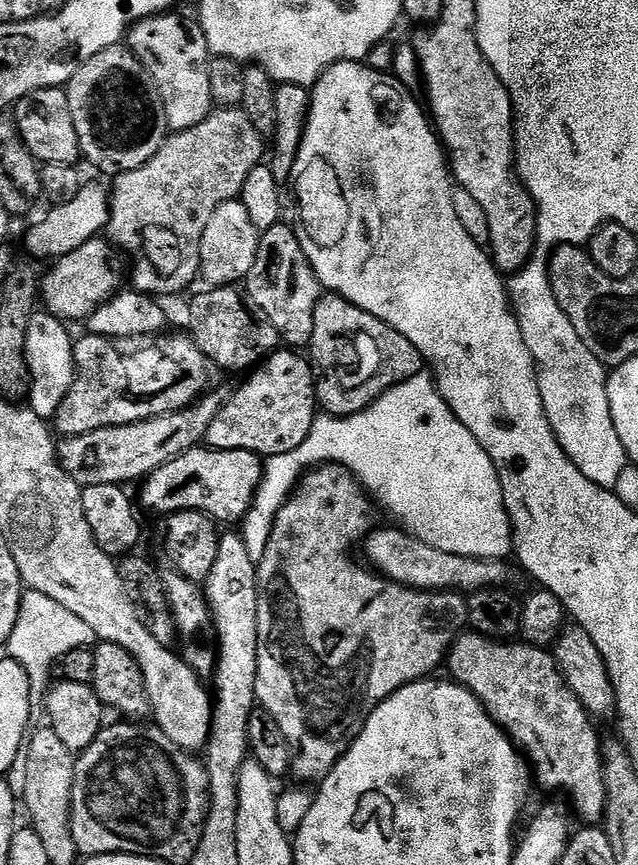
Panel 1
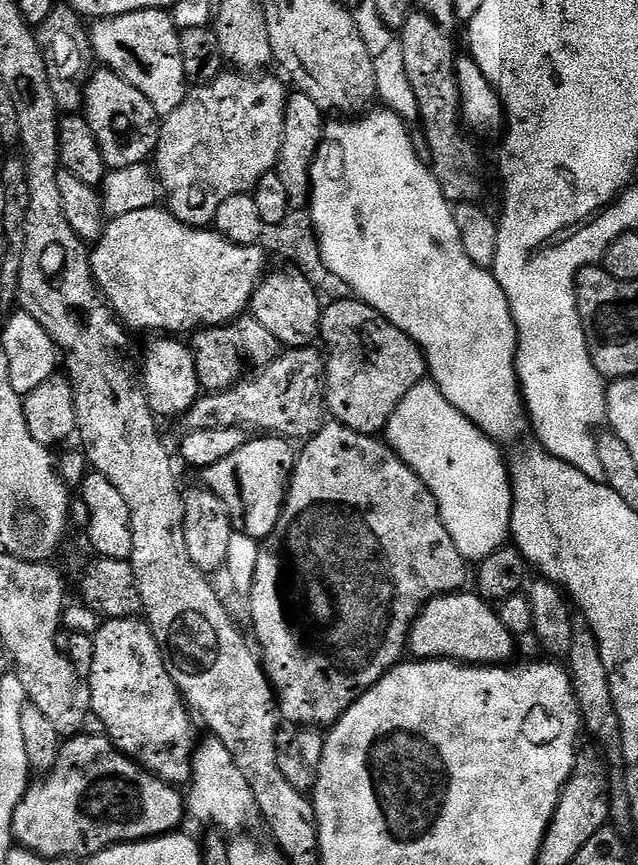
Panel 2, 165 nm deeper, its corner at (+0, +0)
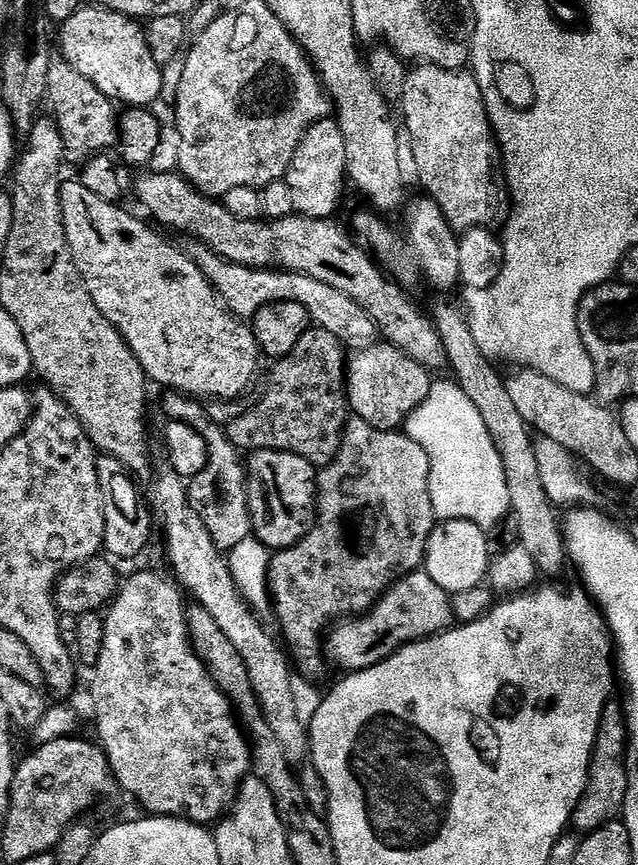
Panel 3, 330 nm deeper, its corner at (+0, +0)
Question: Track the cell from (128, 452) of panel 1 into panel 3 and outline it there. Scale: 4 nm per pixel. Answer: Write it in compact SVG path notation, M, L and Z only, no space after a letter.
M310 326L298 346L290 350L288 356L281 356L275 361L276 385L253 406L249 412L233 418L226 424L230 442L241 453L251 454L262 450L278 450L298 454L317 466L329 464L340 449L340 440L344 437L344 426L350 419L348 397L346 395L346 348L330 330Z

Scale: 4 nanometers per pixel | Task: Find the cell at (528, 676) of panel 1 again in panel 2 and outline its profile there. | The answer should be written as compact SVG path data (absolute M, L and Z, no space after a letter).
M468 591L434 598L416 615L408 631L407 651L411 655L413 652L417 661L450 660L469 666L504 666L513 659L517 641L506 630L497 609L475 591Z

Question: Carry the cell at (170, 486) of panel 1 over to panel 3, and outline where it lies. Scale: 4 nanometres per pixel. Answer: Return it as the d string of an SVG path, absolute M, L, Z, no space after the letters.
M278 450L251 453L246 460L252 536L269 550L293 548L308 533L318 512L318 468L306 458Z

